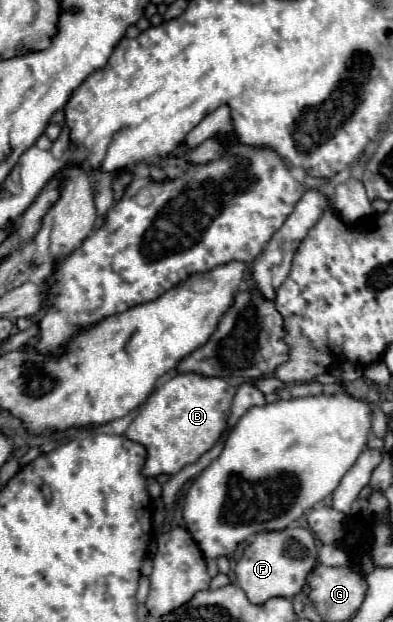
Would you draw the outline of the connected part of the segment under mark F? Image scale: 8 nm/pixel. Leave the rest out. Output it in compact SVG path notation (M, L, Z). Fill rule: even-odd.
M288 527L282 531L256 535L246 547L242 559L236 565L236 585L240 585L246 597L262 605L272 597L294 597L306 585L308 575L316 567L316 541L308 529Z

